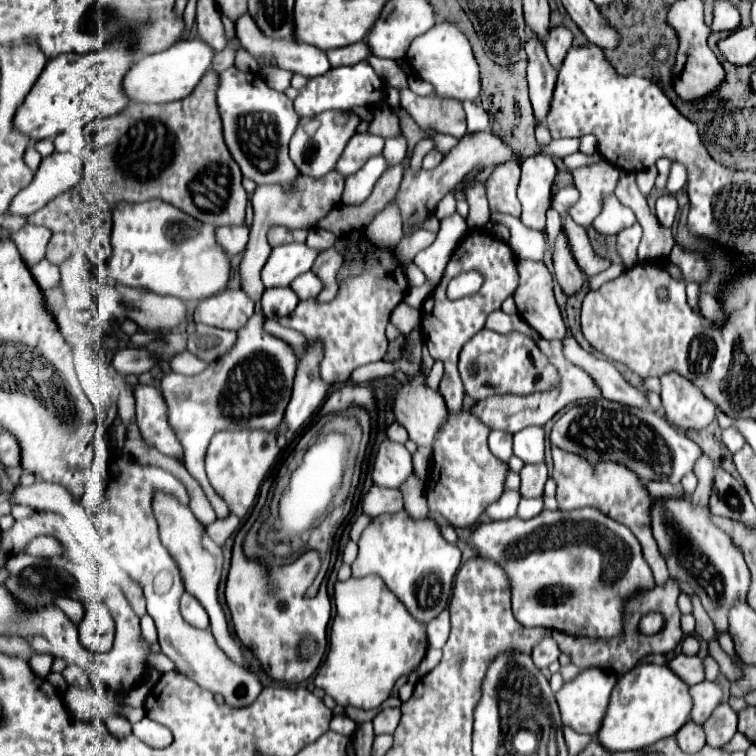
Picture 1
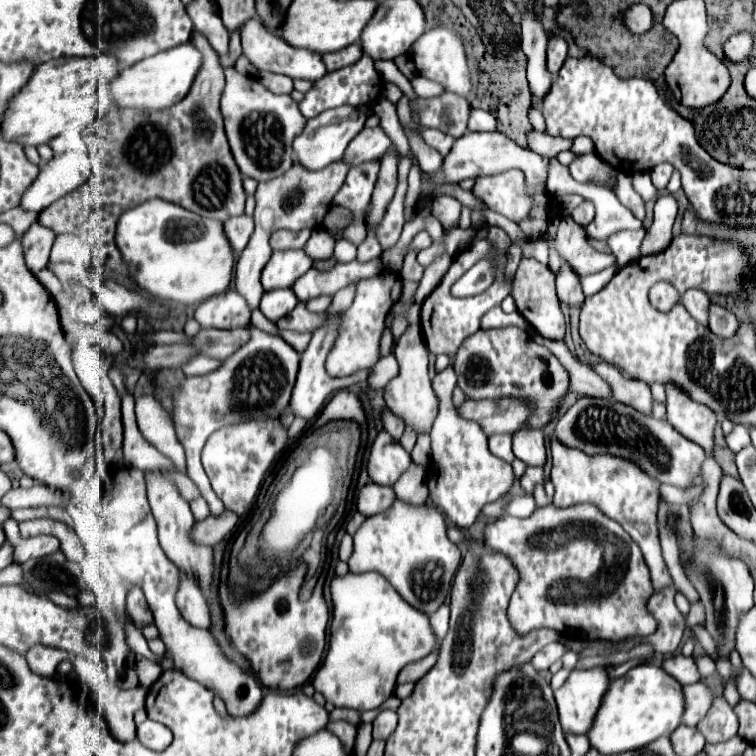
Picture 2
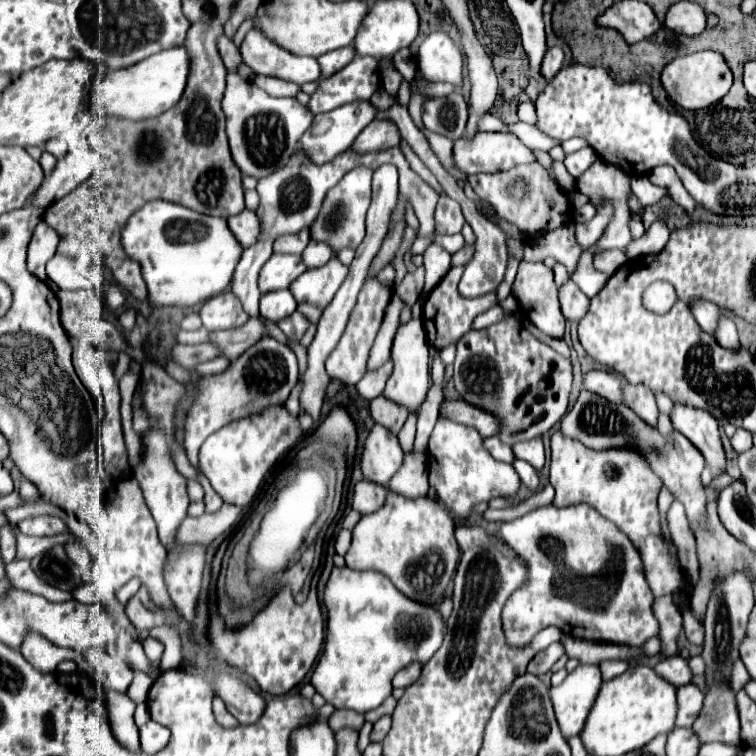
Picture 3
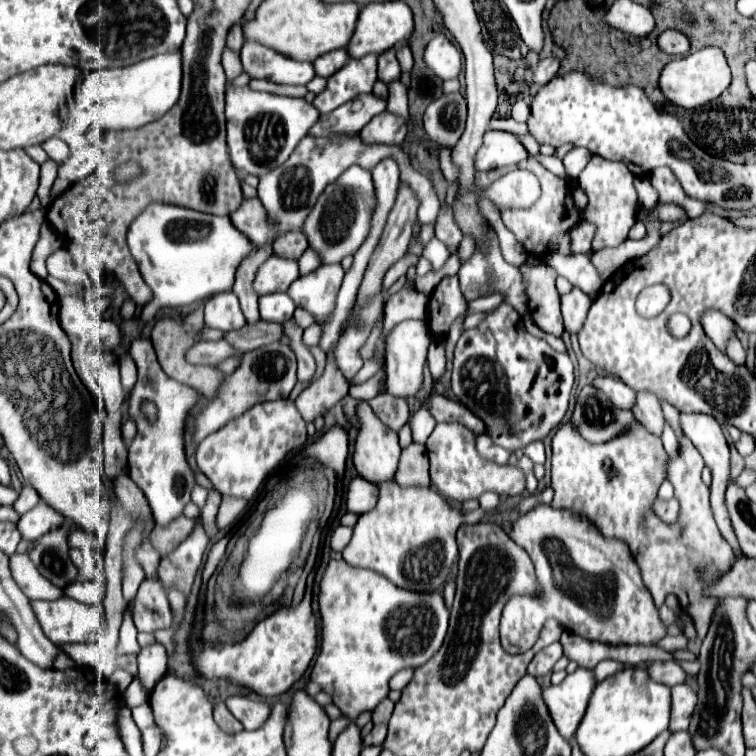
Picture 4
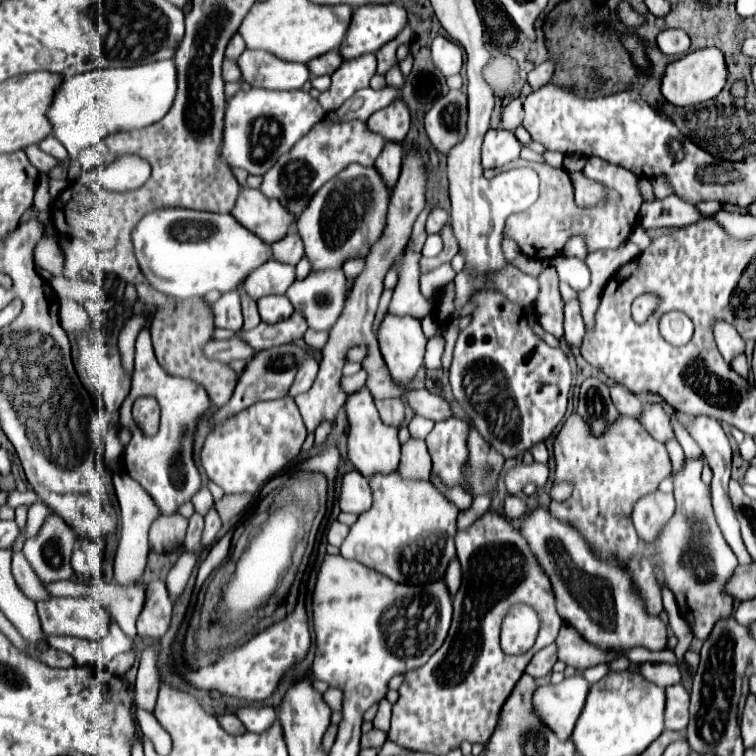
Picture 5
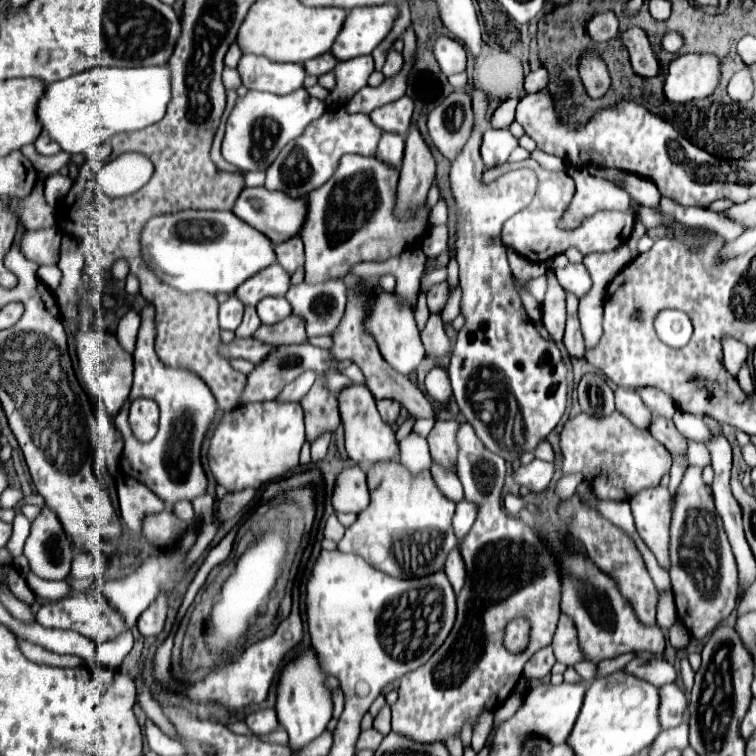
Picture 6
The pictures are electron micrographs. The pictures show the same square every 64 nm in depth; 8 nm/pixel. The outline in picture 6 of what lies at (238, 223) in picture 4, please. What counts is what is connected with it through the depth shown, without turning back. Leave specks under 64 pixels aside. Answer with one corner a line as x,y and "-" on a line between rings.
264,186
244,188
232,210
240,220
262,232
272,244
284,242
300,232
300,224
304,222
304,202
288,200
284,192
268,192

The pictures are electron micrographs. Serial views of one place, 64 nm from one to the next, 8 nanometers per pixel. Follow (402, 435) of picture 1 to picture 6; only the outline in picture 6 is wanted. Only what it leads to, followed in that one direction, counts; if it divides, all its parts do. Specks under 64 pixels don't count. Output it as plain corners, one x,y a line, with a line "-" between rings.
378,400
378,412
386,424
394,424
400,416
400,404
394,400

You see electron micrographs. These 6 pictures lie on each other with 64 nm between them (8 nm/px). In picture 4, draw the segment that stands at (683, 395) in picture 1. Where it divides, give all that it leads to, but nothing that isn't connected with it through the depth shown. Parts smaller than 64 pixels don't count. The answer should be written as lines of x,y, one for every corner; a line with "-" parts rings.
680,414
680,428
684,432
686,438
690,438
690,442
698,448
698,452
702,454
706,466
712,470
712,494
710,494
710,502
712,502
712,512
714,512
714,518
716,518
716,524
724,536
724,540
734,546
736,552
740,552
740,546
736,544
736,536
732,532
732,526
728,524
728,516
724,512
724,488
728,486
728,480
730,480
730,450
728,450
728,444
726,444
726,438
720,430
720,424
716,422
714,416
706,416
706,414

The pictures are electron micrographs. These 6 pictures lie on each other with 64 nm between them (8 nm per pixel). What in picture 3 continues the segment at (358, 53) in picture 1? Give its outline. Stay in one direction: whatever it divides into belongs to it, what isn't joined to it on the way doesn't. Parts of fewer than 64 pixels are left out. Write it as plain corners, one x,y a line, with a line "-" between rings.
352,46
328,52
324,56
320,56
320,68
322,68
322,76
332,76
332,72
338,72
340,68
344,68
346,64
352,62
352,58
356,56
356,50

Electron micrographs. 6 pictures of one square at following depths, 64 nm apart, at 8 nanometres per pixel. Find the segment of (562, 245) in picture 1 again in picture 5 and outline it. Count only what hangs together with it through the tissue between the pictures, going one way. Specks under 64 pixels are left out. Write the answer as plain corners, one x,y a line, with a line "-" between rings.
568,300
564,304
564,338
570,346
580,346
580,340
584,336
584,320
580,312
580,300

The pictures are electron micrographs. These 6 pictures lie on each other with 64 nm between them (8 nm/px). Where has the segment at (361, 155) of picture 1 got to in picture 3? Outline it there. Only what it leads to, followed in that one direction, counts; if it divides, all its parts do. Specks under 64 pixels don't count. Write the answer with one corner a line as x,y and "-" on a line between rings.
374,120
370,122
354,140
352,150
354,152
380,152
398,146
400,142
400,132
394,122
388,120

